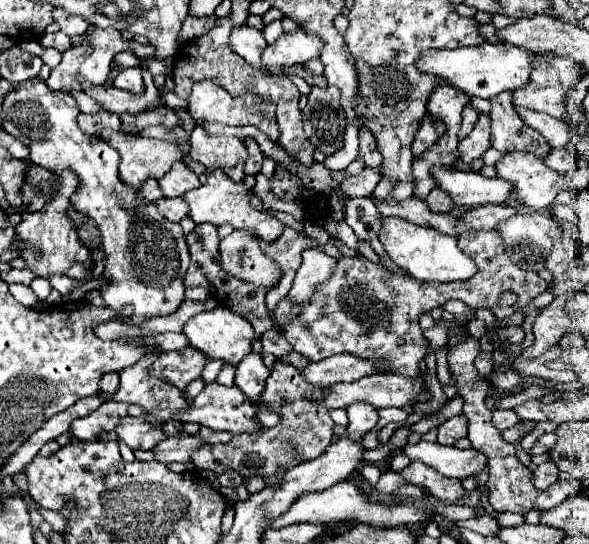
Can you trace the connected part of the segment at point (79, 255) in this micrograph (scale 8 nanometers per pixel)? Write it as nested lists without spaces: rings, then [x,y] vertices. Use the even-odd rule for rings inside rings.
[[[64,171],[60,177],[56,177],[56,185],[58,185],[58,189],[54,191],[54,197],[46,205],[46,209],[40,209],[36,213],[22,213],[22,223],[16,227],[16,233],[24,243],[36,247],[34,249],[36,257],[22,257],[22,259],[26,261],[28,269],[40,277],[44,277],[44,275],[48,277],[54,273],[66,275],[68,269],[74,265],[74,261],[82,263],[86,267],[86,275],[90,275],[90,267],[92,267],[90,265],[90,251],[84,249],[84,245],[78,241],[76,227],[70,221],[70,217],[66,215],[66,207],[70,205],[70,195],[74,193],[78,181],[70,171]]]

